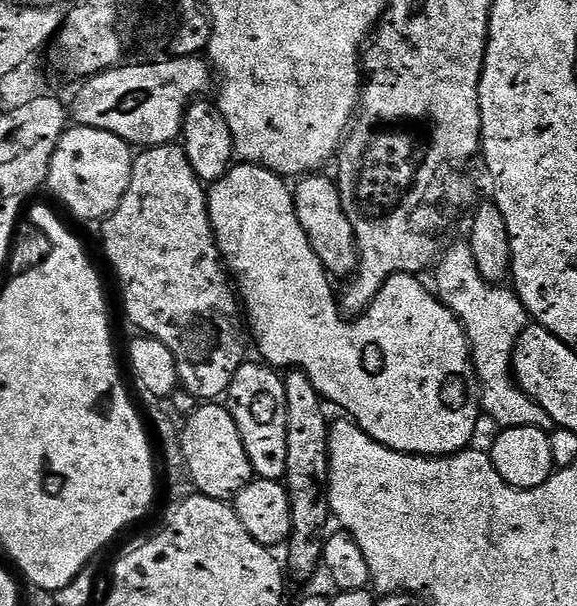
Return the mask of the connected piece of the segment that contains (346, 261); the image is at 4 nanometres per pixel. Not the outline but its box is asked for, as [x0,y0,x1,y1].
[293,172,357,275]

